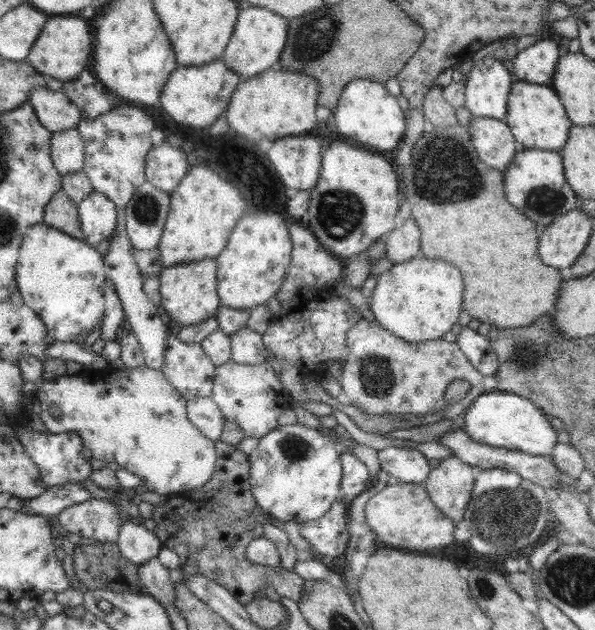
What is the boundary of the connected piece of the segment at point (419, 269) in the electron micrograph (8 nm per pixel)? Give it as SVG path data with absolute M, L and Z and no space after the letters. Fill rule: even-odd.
M425 257L421 259L410 258L403 263L395 264L376 280L377 283L373 289L373 295L369 299L369 304L370 310L375 316L375 327L377 329L391 332L411 343L441 339L458 322L463 304L463 279L461 279L459 269L448 262L439 259L435 261L435 259Z

